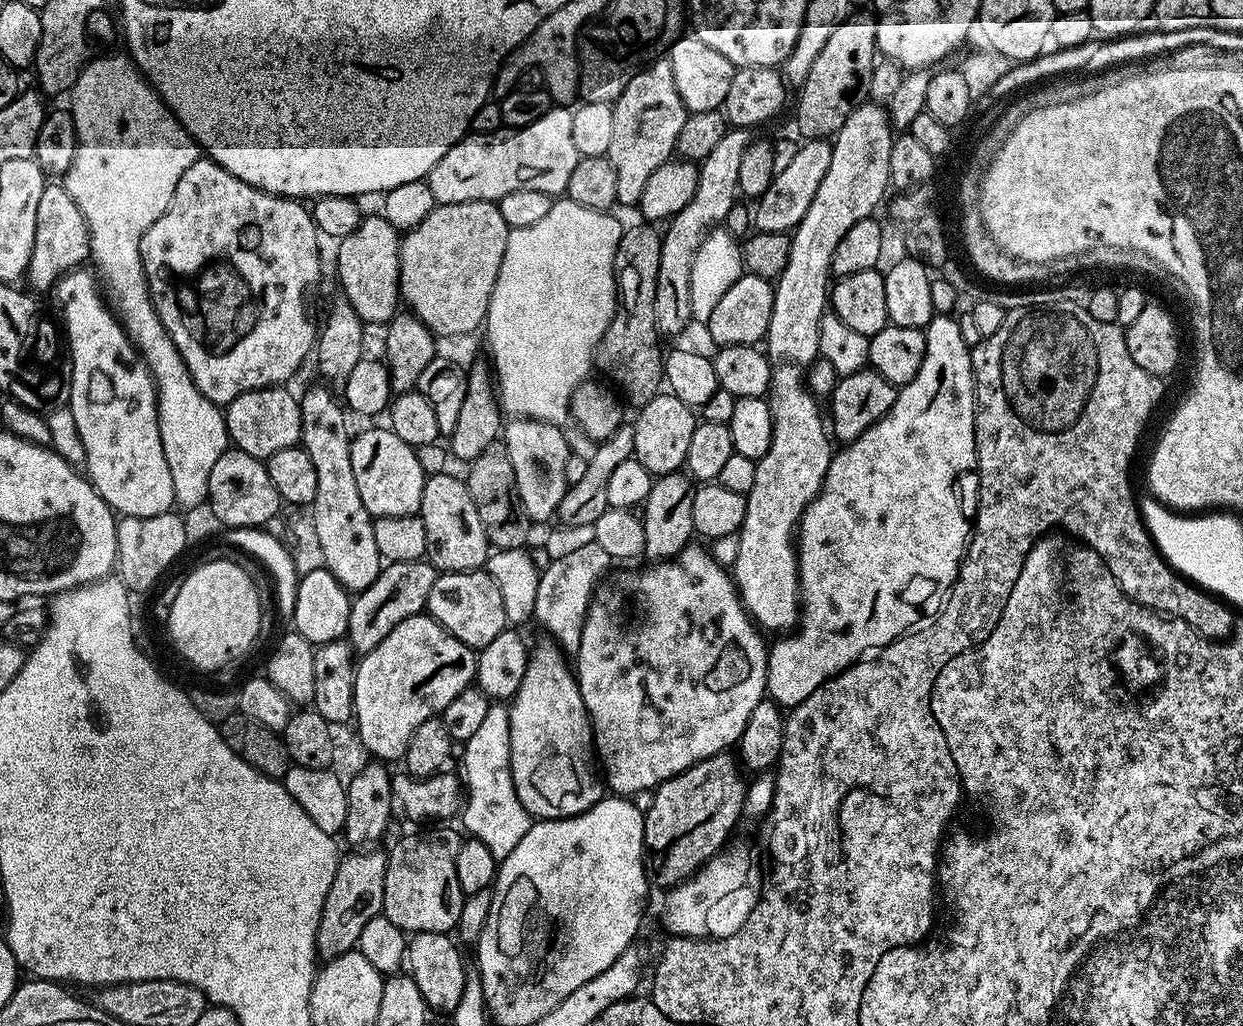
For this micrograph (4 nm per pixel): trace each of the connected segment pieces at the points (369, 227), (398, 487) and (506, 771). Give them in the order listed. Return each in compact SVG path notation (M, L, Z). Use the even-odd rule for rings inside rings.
M382 214L365 215L354 234L346 234L335 245L336 276L340 279L343 299L354 306L354 314L363 320L365 325L387 325L396 315L402 304L400 294L400 241L401 233L397 232Z
M391 427L368 428L352 436L350 463L354 466L354 482L362 494L362 506L374 518L377 516L410 516L419 513L425 475L418 466L416 450L402 442Z
M503 703L491 705L486 719L478 725L478 731L470 734L470 738L463 741L464 772L462 780L466 785L466 799L462 804L464 814L463 831L478 842L483 842L494 854L497 862L505 860L522 842L526 830L534 823L534 818L522 806L518 794L514 790L514 778L510 766L510 718L509 709Z

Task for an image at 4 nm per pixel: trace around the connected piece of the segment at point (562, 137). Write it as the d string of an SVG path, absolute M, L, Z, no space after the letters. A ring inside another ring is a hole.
M567 107L549 108L538 122L525 128L505 127L499 132L472 132L464 136L429 170L426 182L437 204L491 200L498 202L514 190L542 190L553 198L567 193L570 174L580 155L574 146L572 114Z

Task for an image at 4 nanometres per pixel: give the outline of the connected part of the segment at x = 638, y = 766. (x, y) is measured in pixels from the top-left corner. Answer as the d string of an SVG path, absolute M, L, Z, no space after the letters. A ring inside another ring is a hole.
M700 542L688 543L670 560L648 562L645 563L645 568L640 568L637 572L622 573L616 580L616 588L606 589L604 596L597 595L592 605L588 607L588 616L584 619L580 649L574 653L576 680L580 684L582 702L592 722L592 742L603 779L607 787L608 784L612 787L609 789L613 793L625 798L635 797L635 792L651 793L659 784L674 778L682 770L694 766L700 760L731 749L739 741L742 730L746 730L746 718L750 718L754 706L758 706L758 702L766 696L768 648L766 643L764 644L765 637L745 610L740 593L736 590L736 581L730 575L729 569L720 565L703 543L700 543L701 545L696 543ZM627 599L632 600L633 606L636 607L636 617L628 616Z

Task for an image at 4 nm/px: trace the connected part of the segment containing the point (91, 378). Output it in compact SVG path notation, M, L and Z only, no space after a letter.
M84 271L66 273L54 289L54 296L60 299L62 323L68 331L68 349L72 351L70 413L85 447L83 467L96 493L117 513L162 515L176 504L176 498L159 437L156 382L106 303L97 277Z

